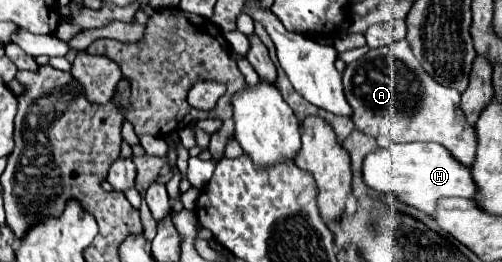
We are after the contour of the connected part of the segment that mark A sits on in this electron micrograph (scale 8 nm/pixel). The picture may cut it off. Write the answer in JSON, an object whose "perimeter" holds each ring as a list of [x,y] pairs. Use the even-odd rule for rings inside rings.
{"perimeter":[[[405,39],[367,51],[361,59],[349,63],[343,73],[343,89],[347,103],[353,109],[353,123],[361,133],[375,139],[387,139],[389,143],[435,141],[447,147],[463,165],[473,165],[477,135],[459,107],[461,93],[443,87],[429,77],[413,57]]]}

